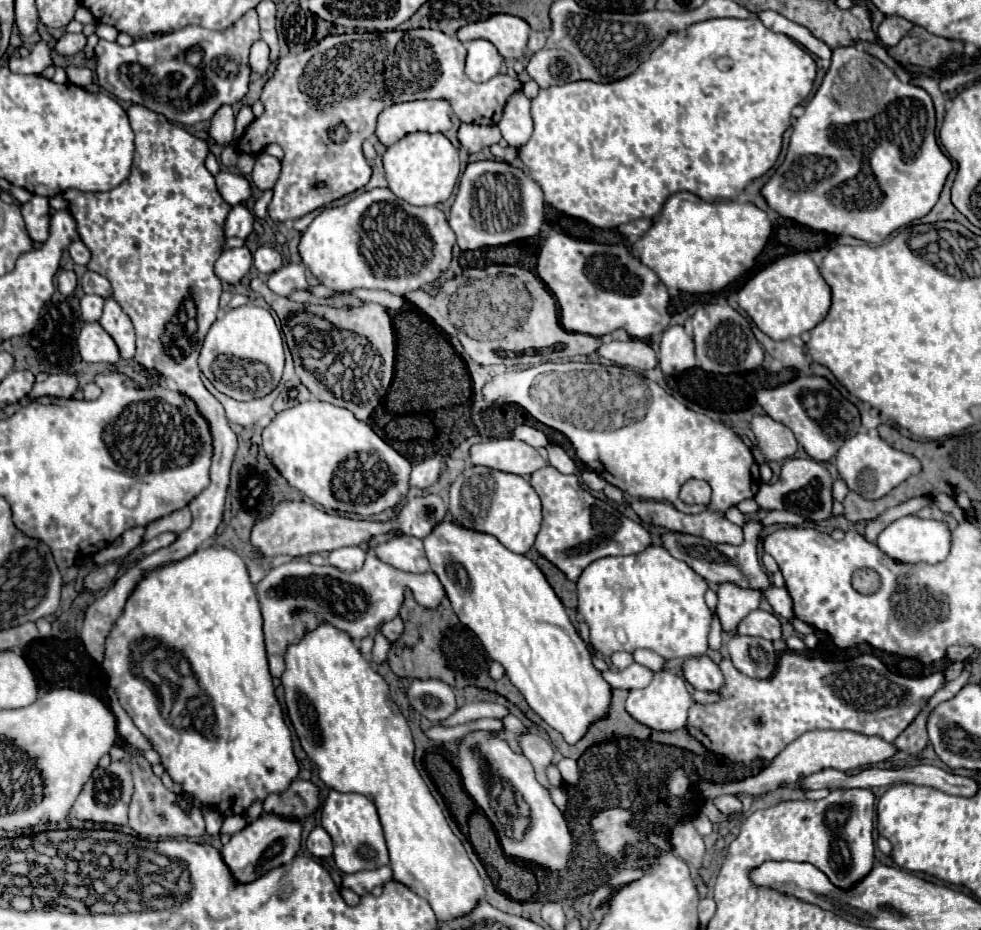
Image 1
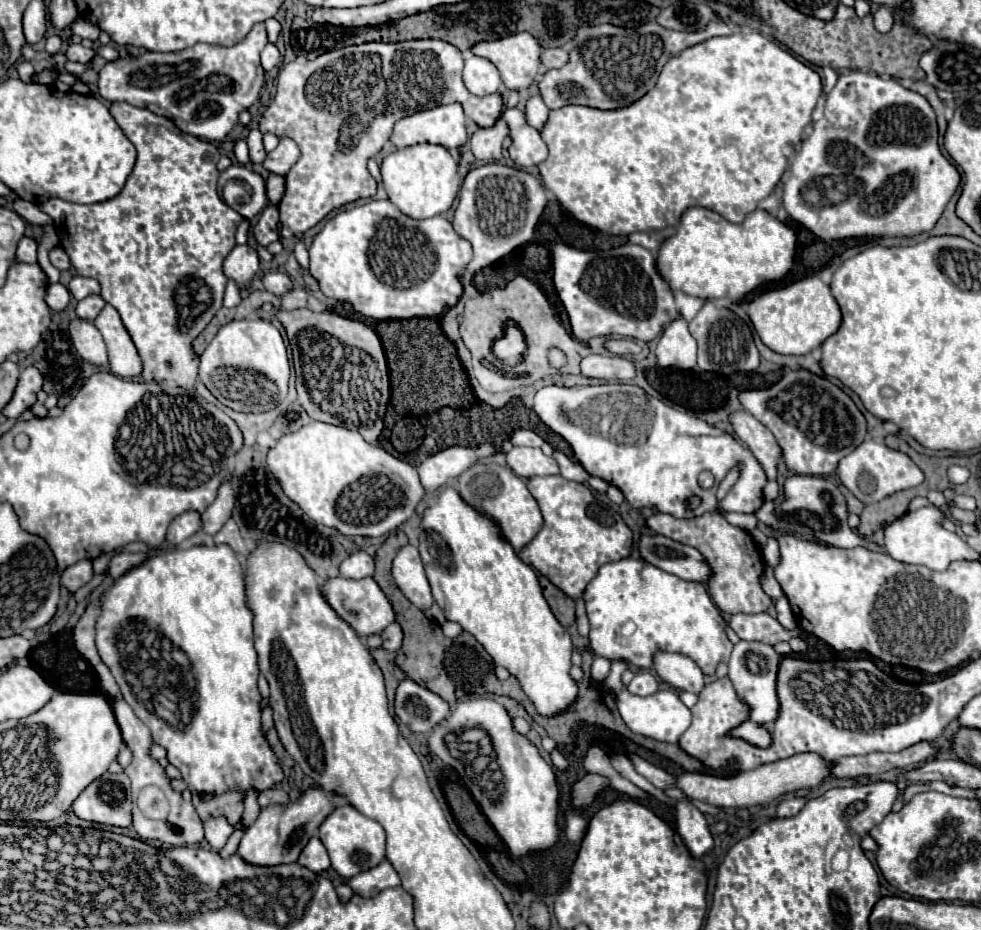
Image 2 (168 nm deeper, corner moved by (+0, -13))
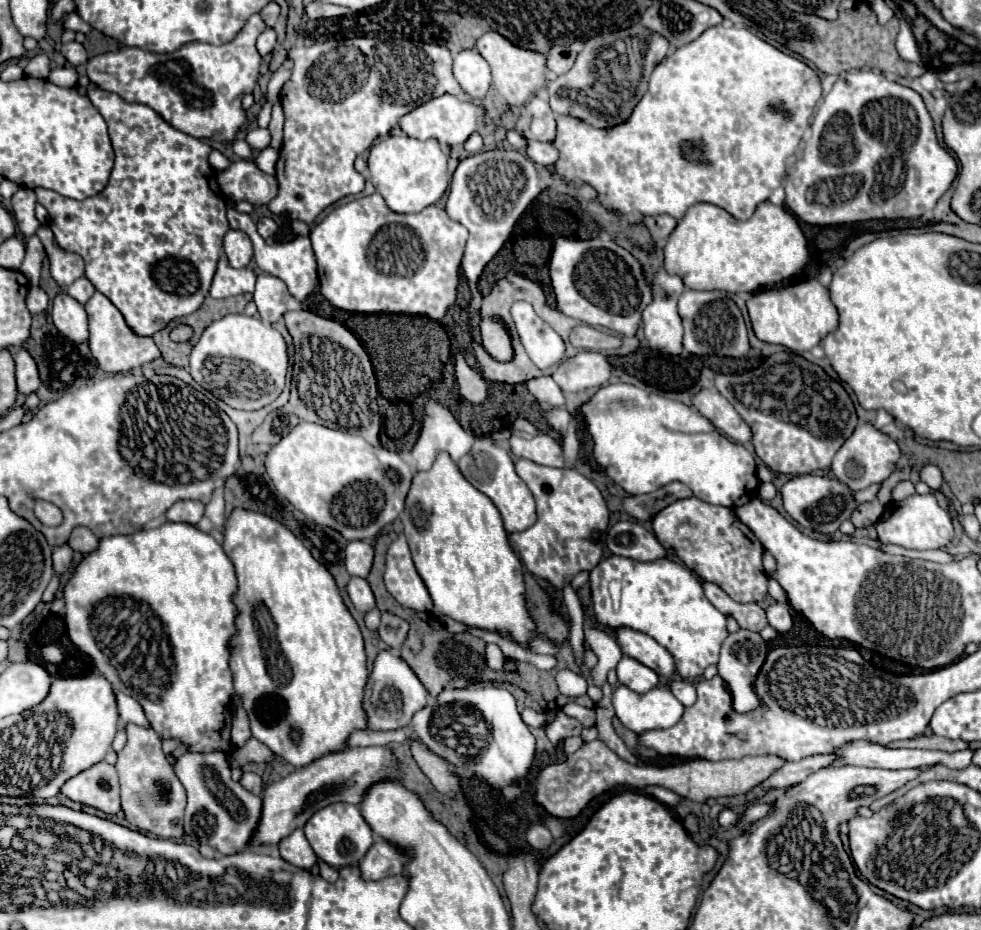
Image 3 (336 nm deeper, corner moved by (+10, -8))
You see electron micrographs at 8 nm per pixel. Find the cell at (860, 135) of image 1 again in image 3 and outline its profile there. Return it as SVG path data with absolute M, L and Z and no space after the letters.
M844 72L820 100L804 150L786 174L784 204L798 220L814 226L918 218L936 206L938 198L952 186L956 174L956 160L938 144L932 118L918 92L886 80L880 72Z

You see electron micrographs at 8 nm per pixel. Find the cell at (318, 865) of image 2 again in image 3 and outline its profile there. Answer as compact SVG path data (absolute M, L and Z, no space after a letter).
M304 830L292 832L288 838L284 838L284 840L280 842L278 848L280 848L280 856L282 856L286 862L290 862L290 864L294 864L294 866L298 866L298 868L310 870L310 868L318 862L312 846L308 844L308 840L306 840L306 836L304 836Z

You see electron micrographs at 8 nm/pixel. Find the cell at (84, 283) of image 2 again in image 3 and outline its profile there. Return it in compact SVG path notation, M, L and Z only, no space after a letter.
M42 226L36 236L42 240L46 252L48 252L48 260L50 260L50 272L52 278L58 282L60 288L68 288L72 286L78 278L84 276L84 260L76 254L64 252L62 248L56 246L52 230L48 226Z

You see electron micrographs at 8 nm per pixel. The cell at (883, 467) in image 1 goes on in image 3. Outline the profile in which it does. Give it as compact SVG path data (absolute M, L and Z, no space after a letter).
M862 422L854 430L854 434L842 444L842 448L836 452L832 460L832 472L840 482L844 482L850 490L856 492L890 478L890 474L896 470L898 460L900 460L898 444L890 436L876 430L872 424Z

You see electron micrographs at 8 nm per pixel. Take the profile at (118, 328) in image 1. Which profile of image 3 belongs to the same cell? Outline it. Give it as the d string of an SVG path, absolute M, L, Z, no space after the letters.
M94 292L94 296L86 304L86 314L88 314L88 324L90 324L90 352L98 360L98 366L104 372L128 372L132 368L140 368L146 362L152 362L154 358L160 356L160 350L156 348L152 338L140 338L136 336L126 324L120 314L120 310L100 292Z

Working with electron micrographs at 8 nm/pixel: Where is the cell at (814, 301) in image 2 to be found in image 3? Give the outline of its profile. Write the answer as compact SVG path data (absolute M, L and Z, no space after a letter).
M829 266L822 267L814 277L790 283L786 288L772 288L752 294L752 298L746 302L746 308L758 340L780 344L798 354L812 350L826 334L834 332L838 328L838 312L830 300L828 290L833 272Z

